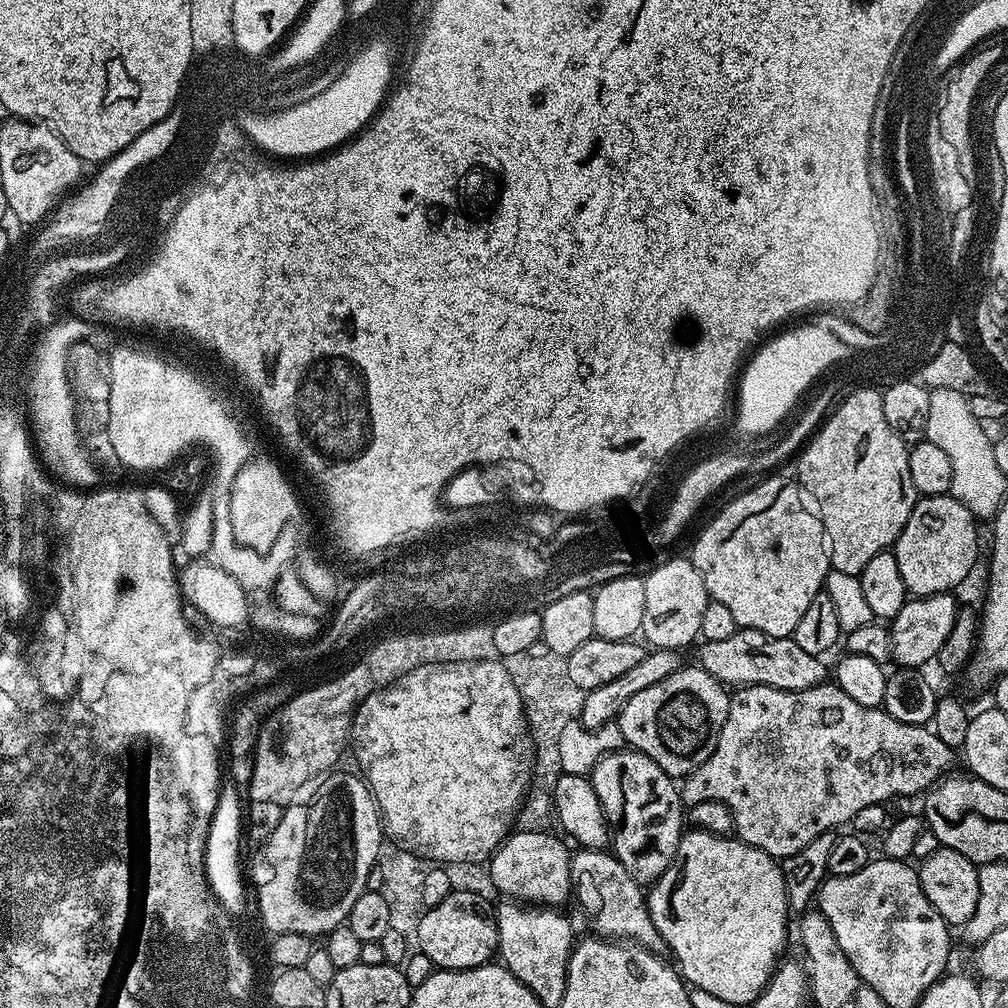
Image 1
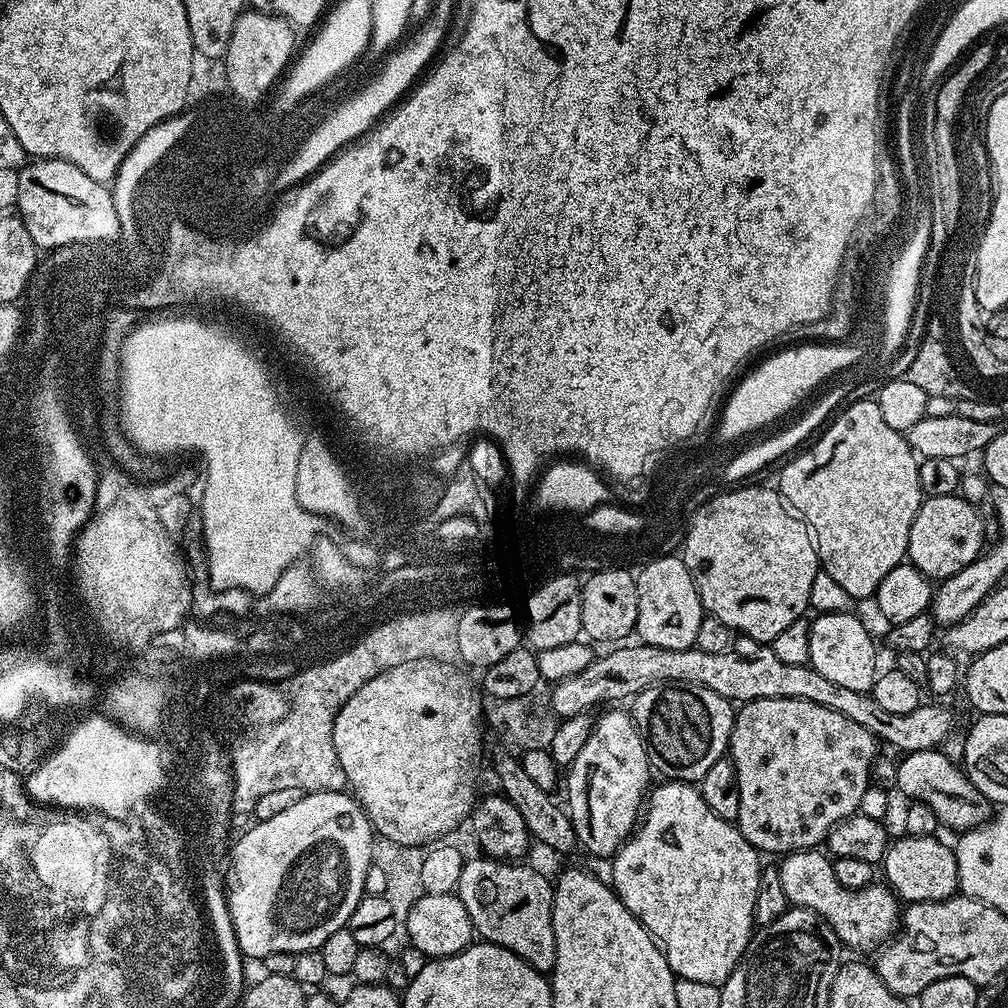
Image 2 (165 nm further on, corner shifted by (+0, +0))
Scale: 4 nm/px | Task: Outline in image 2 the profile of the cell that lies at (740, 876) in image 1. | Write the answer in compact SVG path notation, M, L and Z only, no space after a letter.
M668 780L660 783L664 784L658 785L659 783L657 783L649 791L646 797L646 811L643 813L638 827L625 840L624 845L616 851L615 856L611 857L612 880L610 879L610 884L620 901L626 906L626 910L630 910L630 914L634 914L634 918L638 918L641 926L660 945L666 962L679 979L690 982L710 982L722 986L726 982L726 978L730 978L730 974L736 969L736 964L742 959L752 940L756 924L756 899L760 889L760 873L762 871L760 860L762 860L762 856L750 842L746 842L746 838L740 833L739 827L733 821L718 818L718 814L714 814L714 810L710 810L710 806L706 806L699 787L695 783L683 780Z

